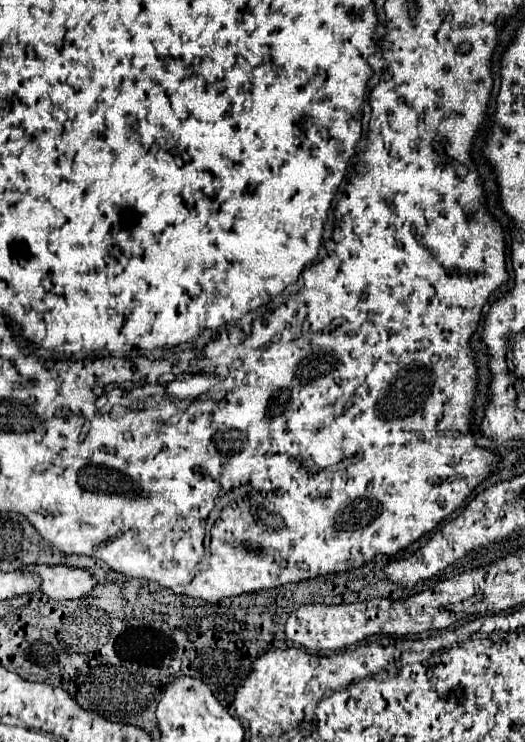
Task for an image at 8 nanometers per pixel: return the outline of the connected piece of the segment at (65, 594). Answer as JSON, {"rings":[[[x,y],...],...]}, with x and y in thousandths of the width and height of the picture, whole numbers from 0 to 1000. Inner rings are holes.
{"rings":[[[59,760],[44,763],[48,771],[67,771],[78,776],[78,798],[86,798],[101,809],[143,809],[158,801],[173,798],[185,790],[185,782],[162,765],[120,763],[120,760]]]}

